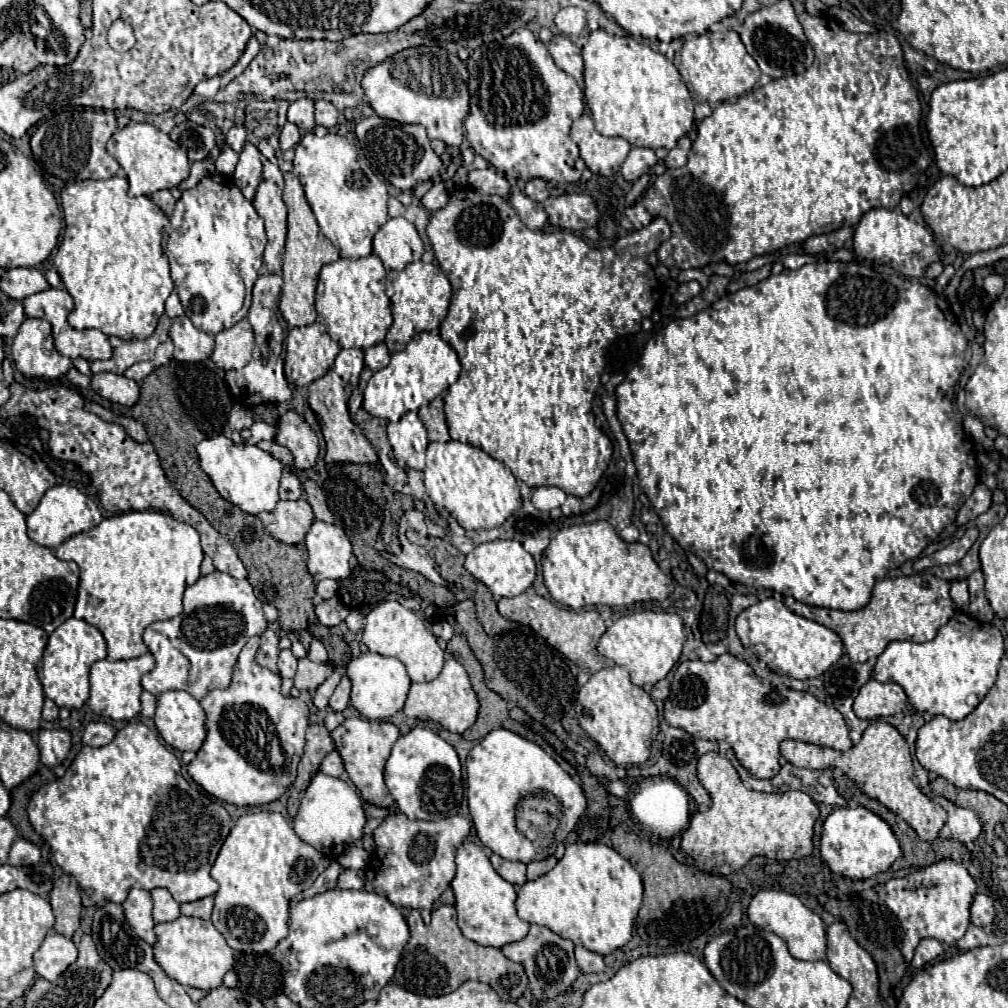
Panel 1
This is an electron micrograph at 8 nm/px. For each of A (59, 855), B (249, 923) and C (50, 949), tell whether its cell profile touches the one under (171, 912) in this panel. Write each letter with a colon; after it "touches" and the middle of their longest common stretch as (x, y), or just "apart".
A: touches (168, 891)
B: apart
C: apart

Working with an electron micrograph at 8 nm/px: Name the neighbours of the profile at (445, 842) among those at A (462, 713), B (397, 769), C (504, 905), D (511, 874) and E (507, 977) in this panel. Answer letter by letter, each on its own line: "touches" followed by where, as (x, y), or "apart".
A: apart
B: touches (423, 819)
C: touches (455, 861)
D: apart
E: touches (422, 918)

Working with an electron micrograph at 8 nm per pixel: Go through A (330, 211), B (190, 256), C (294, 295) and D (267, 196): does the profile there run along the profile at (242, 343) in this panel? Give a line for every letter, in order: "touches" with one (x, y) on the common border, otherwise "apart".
A: apart
B: touches (230, 326)
C: apart
D: apart

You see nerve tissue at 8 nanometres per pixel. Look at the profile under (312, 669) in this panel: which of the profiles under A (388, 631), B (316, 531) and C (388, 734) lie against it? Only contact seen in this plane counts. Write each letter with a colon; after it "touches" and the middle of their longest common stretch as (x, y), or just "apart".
A: apart
B: apart
C: apart

